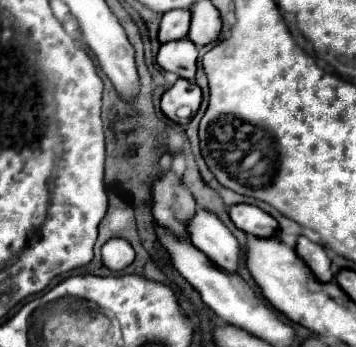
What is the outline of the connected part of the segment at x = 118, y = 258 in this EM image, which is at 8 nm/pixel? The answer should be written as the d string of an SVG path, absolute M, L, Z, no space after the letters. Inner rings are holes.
M123 238L109 240L101 252L103 252L103 264L113 272L127 268L135 258L131 244L127 244L127 240L123 240Z

